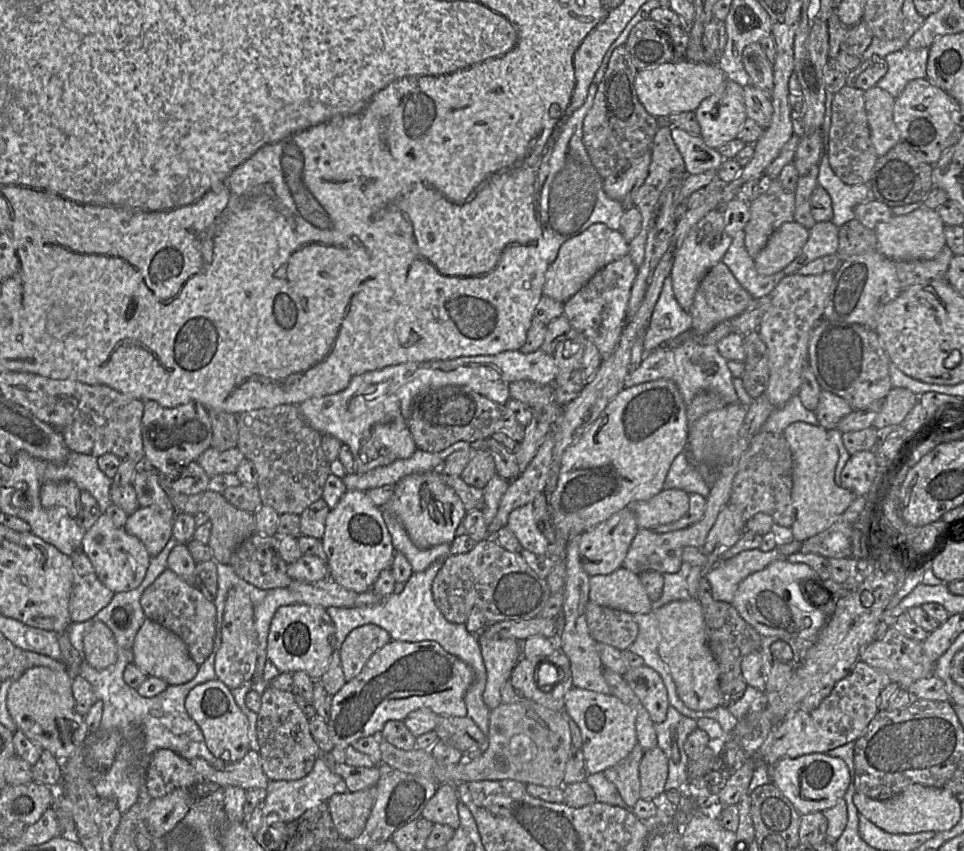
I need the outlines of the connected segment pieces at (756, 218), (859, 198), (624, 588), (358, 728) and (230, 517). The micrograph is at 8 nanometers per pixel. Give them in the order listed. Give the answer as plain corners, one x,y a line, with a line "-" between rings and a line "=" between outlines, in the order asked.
772,178
769,181
767,189
758,197
748,201
750,208
750,218
747,222
745,233
745,247
748,253
754,258
766,246
770,236
782,224
793,222
795,212
794,193
786,190
778,178
=
824,155
816,166
817,182
830,195
833,207
831,222
841,227
855,219
854,209
863,202
873,200
869,186
847,185
834,173
=
623,567
607,575
591,576
589,601
631,614
648,613
652,605
639,574
=
432,640
420,642
391,641
378,649
354,678
332,695
330,715
327,720
329,737
333,746
347,748
356,740
380,734
389,720
404,720
412,711
429,709
438,715
466,717
464,695
474,680
472,668
458,657
448,653
=
159,475
159,484
167,493
174,509
177,512
183,512
195,515
204,513
209,517
211,524
211,534
208,546
213,551
213,560
218,564
228,564
230,558
239,544
251,534
255,533
255,517
253,513
241,510
228,502
220,493
213,490
206,490
198,494
186,495
174,491
170,487
170,479
167,476

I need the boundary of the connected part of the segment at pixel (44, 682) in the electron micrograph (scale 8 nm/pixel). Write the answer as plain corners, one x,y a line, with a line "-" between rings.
34,667
14,681
7,693
7,709
17,728
60,761
80,749
90,733
83,715
75,709
72,681
67,671

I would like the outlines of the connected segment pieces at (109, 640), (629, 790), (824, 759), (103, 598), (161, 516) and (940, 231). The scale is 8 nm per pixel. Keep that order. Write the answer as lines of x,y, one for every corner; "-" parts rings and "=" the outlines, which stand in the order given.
102,621
94,622
84,632
83,656
97,670
115,664
119,656
113,631
=
636,745
624,759
602,772
614,784
627,808
632,808
640,799
639,765
643,753
642,748
=
812,753
779,760
771,768
771,779
795,808
802,815
807,815
834,807
848,789
850,774
842,759
825,753
=
78,548
72,555
73,582
68,609
72,622
92,619
107,607
114,596
98,579
87,555
=
141,506
128,515
124,528
144,544
151,556
157,556
172,538
173,519
165,509
=
923,207
910,214
894,216
889,221
880,223
874,229
878,240
878,252
894,261
931,260
946,247
945,224
939,214

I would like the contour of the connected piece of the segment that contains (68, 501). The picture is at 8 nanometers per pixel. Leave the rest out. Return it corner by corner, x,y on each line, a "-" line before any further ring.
52,481
43,484
39,498
43,508
63,506
74,518
81,509
79,489
71,481

